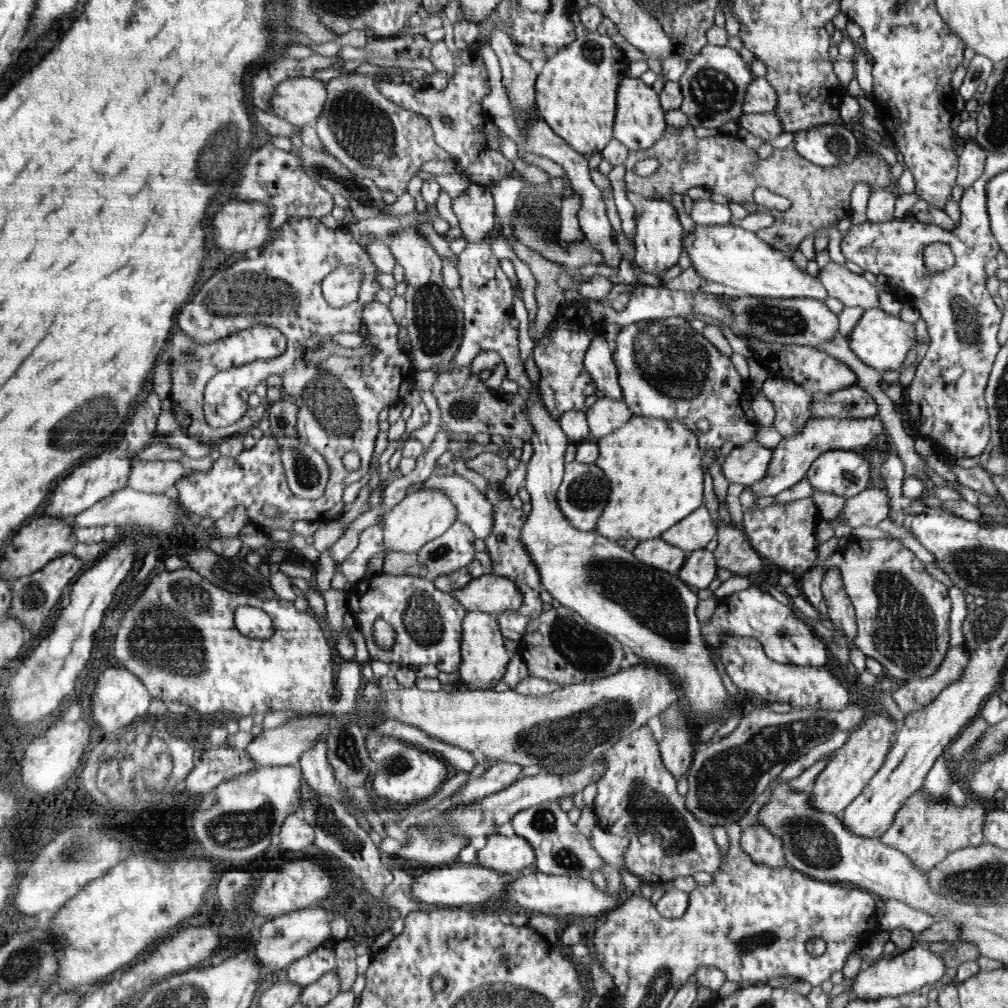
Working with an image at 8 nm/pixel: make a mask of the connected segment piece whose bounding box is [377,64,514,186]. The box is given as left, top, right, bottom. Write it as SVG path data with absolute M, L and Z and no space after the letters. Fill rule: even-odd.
M459 64L456 73L449 76L447 86L442 91L428 87L424 90L412 88L408 83L392 84L392 82L377 82L379 90L386 98L398 106L407 107L428 118L433 128L435 142L453 156L464 169L472 183L494 186L504 177L510 176L508 171L514 170L514 163L507 160L499 150L499 140L496 137L498 126L485 114L482 98L489 92L488 74L484 67L472 67ZM442 115L448 116L451 122L445 126Z

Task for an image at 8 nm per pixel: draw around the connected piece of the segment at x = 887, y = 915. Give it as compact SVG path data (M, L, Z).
M886 899L878 905L876 918L878 918L878 924L883 930L891 931L894 928L906 928L906 930L918 934L930 928L936 920L932 915L912 908L896 899Z

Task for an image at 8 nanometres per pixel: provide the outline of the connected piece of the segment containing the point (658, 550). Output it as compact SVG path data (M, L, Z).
M663 538L640 541L633 554L639 562L674 575L682 569L688 556L684 550L667 544Z

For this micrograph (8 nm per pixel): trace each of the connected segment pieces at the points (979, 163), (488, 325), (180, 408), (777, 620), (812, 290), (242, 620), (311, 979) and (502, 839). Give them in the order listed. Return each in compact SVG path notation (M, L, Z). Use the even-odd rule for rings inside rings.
M973 141L963 142L959 154L957 186L960 186L965 191L982 176L987 154L977 143Z
M470 242L464 245L458 255L460 285L464 294L462 307L464 318L463 339L454 357L454 365L468 365L478 353L486 350L496 351L507 368L507 378L514 380L523 393L534 393L536 388L530 381L520 358L518 330L510 325L513 316L514 290L512 282L500 267L499 259L492 252L491 244Z
M264 325L241 327L238 332L230 333L221 340L212 341L212 343L196 343L182 332L172 333L172 341L168 341L168 346L166 346L166 352L170 352L170 356L166 356L166 358L170 359L170 364L172 364L170 365L172 387L169 399L172 404L173 418L176 418L180 429L185 430L190 439L199 439L200 442L214 442L218 438L226 439L237 436L251 427L257 427L258 419L239 419L236 424L234 423L234 426L228 426L228 428L211 427L204 420L204 414L202 414L202 392L214 374L223 373L231 368L244 366L254 361L279 357L286 351L286 347L287 338L276 328Z
M748 587L732 596L720 598L710 620L708 625L701 624L701 626L703 626L704 638L707 639L708 645L712 646L712 652L716 654L720 652L724 637L731 634L731 636L758 639L768 658L780 664L824 669L824 666L830 662L831 656L826 644L820 637L815 636L810 625L797 618L790 605L780 604L770 596L770 593L758 587Z
M700 225L684 235L684 248L688 252L691 265L696 274L704 281L712 281L724 285L729 291L740 296L768 297L777 299L813 298L825 301L827 293L818 280L818 276L809 275L806 270L800 269L792 259L788 258L782 250L776 250L771 243L764 242L756 233L744 227L728 225Z
M240 606L236 627L242 635L252 639L267 640L276 634L275 624L268 613L252 606Z
M316 947L308 956L292 962L286 970L290 983L302 988L317 982L324 974L335 969L335 952L326 947Z
M494 833L487 838L484 848L477 850L478 864L484 868L512 874L516 870L533 867L535 848L522 836L507 837Z

